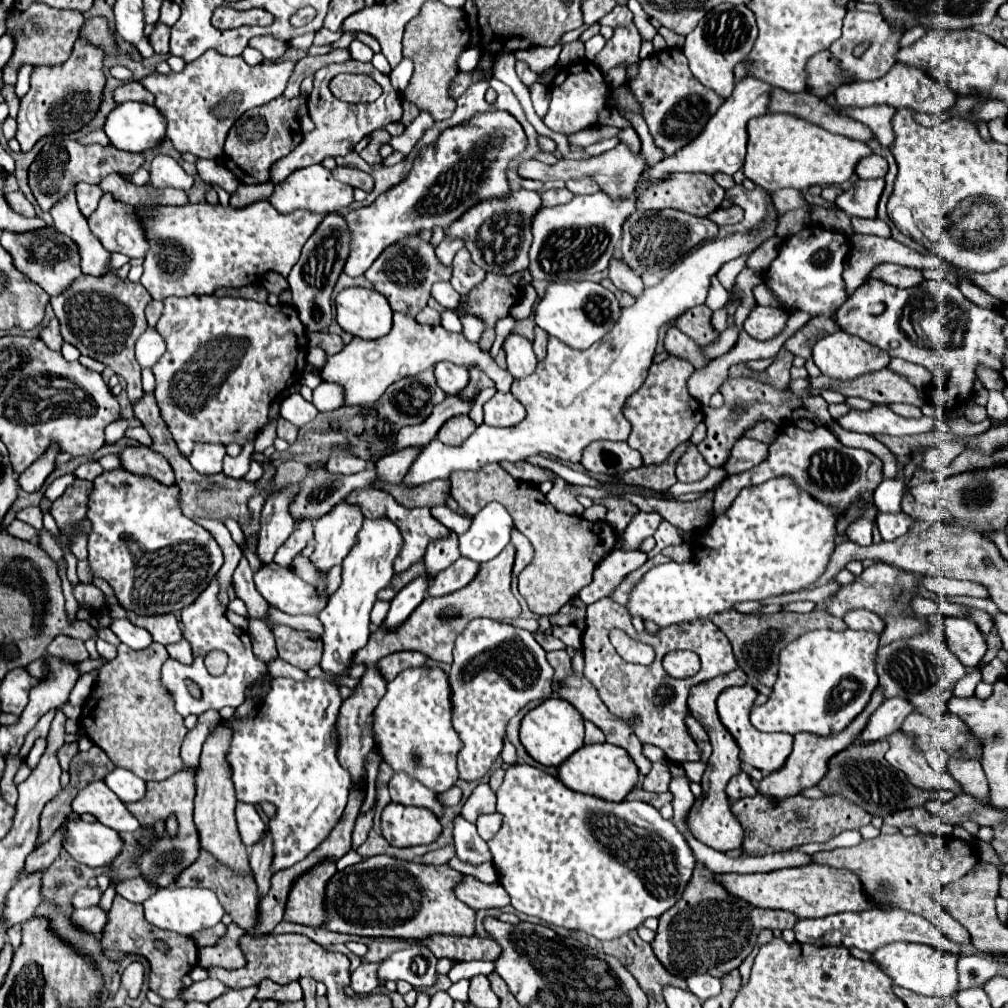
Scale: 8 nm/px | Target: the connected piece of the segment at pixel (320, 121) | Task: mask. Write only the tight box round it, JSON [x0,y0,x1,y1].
[270,61,402,185]

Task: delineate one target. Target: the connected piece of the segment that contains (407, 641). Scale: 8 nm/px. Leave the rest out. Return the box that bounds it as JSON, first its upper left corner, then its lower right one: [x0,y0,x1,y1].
[354,545,520,667]

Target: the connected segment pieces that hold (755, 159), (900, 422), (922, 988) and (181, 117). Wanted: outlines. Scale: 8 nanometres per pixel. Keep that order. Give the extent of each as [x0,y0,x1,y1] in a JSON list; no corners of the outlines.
[[744,113,870,191],[838,405,936,435],[872,943,958,995],[140,51,296,159]]

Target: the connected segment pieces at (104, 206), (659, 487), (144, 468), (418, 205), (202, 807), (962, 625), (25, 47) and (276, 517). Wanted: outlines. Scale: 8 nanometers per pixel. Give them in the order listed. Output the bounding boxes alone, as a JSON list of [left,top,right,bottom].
[[88,193,148,257],[618,441,692,493],[120,447,174,485],[344,111,526,277],[194,725,248,869],[944,617,986,667],[2,1,84,85],[256,493,294,565]]

